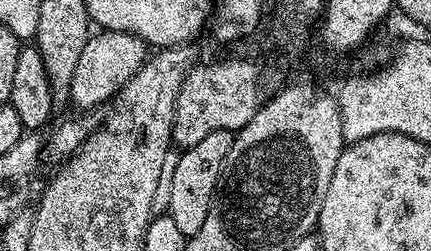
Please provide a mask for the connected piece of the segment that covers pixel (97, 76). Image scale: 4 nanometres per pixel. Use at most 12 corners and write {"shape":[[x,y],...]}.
{"shape":[[133,34],[87,40],[69,101],[93,110],[114,99],[147,59]]}

